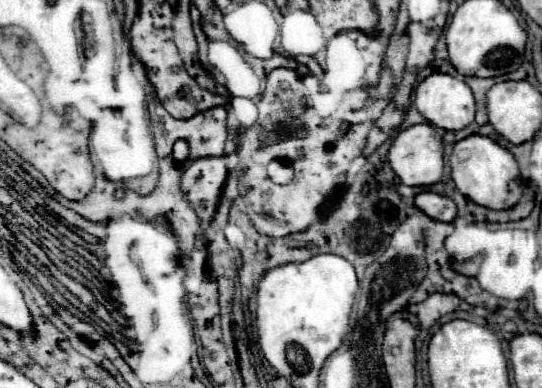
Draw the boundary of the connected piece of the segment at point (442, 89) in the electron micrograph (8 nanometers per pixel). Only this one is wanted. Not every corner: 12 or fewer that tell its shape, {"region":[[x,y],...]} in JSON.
{"region":[[433,72],[415,88],[419,114],[461,130],[475,118],[471,88]]}

